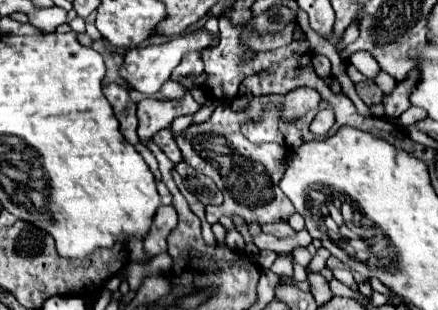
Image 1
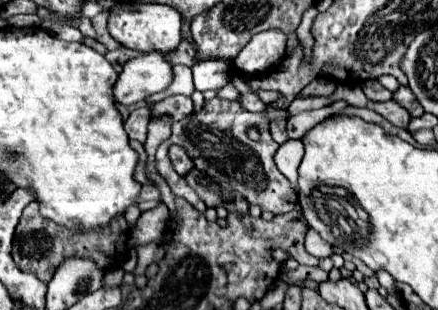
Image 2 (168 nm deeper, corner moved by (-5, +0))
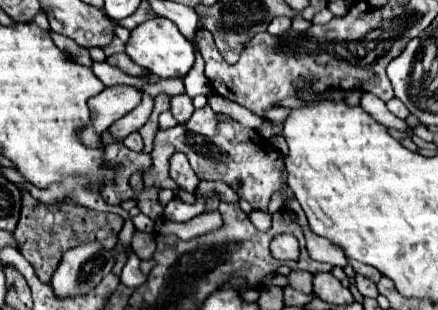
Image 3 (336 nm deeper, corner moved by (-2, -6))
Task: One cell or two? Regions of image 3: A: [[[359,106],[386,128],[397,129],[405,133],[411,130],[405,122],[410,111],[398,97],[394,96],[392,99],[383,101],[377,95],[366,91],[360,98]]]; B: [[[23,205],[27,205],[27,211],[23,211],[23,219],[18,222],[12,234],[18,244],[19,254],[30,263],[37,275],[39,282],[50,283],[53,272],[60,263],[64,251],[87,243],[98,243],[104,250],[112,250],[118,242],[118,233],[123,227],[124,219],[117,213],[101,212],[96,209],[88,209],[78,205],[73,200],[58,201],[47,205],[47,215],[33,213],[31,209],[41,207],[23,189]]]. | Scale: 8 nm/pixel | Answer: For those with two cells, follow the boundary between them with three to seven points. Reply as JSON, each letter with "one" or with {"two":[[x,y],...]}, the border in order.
{"A":{"two":[[386,101],[386,107],[404,120]]},"B":"one"}

